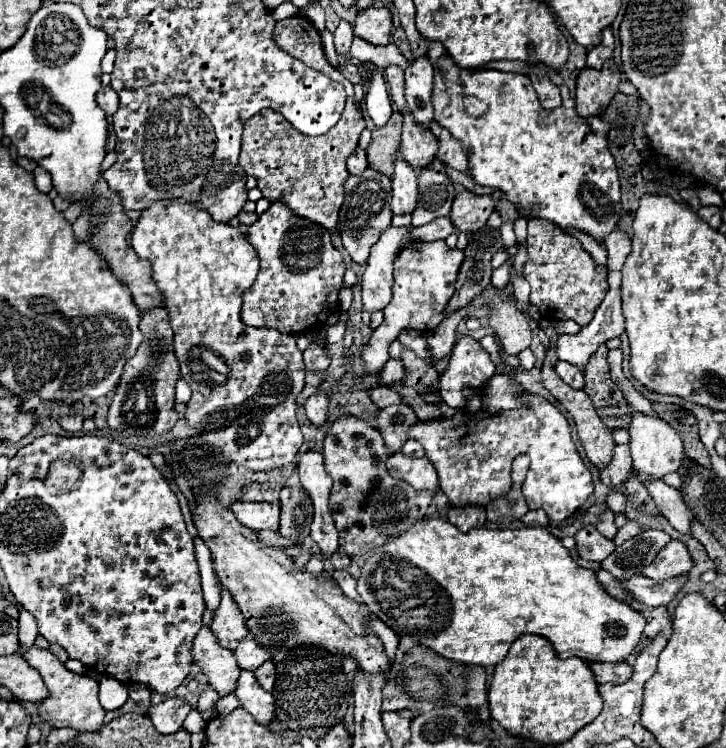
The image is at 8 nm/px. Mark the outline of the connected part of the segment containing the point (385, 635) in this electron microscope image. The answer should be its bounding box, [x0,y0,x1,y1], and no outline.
[371,620,399,660]

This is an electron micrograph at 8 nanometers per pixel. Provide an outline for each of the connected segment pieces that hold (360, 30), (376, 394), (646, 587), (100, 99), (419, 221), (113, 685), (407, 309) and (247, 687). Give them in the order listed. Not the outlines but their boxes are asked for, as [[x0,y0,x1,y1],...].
[[353,4,393,46],[371,386,401,408],[623,576,687,606],[97,86,119,114],[413,168,455,226],[99,678,127,710],[363,242,463,374],[235,670,285,732]]

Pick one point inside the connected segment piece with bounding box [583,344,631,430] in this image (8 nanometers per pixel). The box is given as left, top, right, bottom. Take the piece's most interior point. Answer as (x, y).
(607, 399)

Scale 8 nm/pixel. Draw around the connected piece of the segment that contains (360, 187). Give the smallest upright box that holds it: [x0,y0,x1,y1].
[339,168,391,264]

